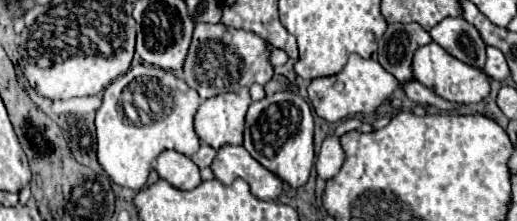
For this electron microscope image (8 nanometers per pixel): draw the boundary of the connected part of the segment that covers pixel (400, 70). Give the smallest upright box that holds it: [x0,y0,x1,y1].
[377,23,431,81]

